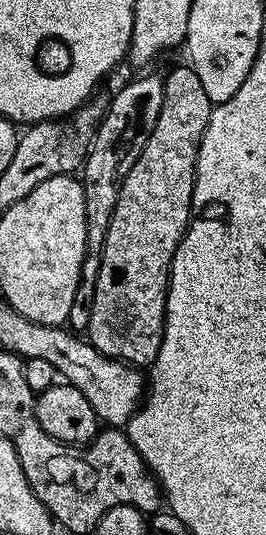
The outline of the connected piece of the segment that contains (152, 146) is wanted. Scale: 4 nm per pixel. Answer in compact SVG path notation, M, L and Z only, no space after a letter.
M189 66L166 73L163 84L164 105L161 106L160 117L151 132L145 136L135 165L128 170L123 180L108 230L104 234L103 248L98 257L99 277L96 280L92 317L87 328L89 343L102 356L110 356L112 360L122 360L132 366L150 365L159 353L163 341L161 333L167 306L171 259L191 223L195 159L213 107L209 94L205 94L205 86L201 86L201 78L197 78L197 74Z

